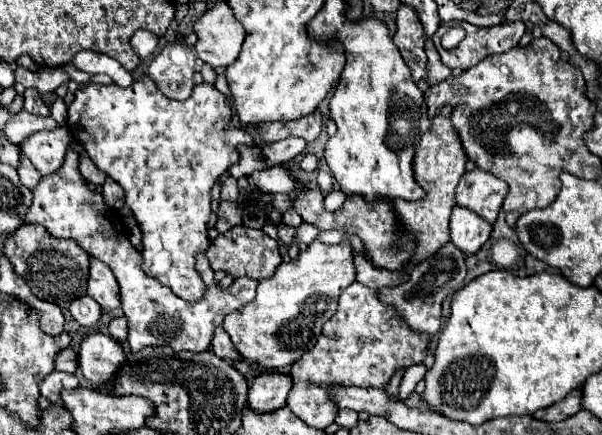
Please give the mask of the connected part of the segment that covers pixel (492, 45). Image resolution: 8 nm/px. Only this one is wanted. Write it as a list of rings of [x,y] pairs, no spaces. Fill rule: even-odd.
[[[454,20],[454,22],[442,22],[438,32],[434,34],[432,42],[436,44],[440,58],[448,68],[468,70],[490,54],[502,54],[502,52],[512,50],[520,42],[524,32],[526,32],[526,26],[522,22],[506,22],[500,26],[482,28],[482,26],[472,26],[464,20],[462,22]],[[452,26],[462,26],[466,30],[466,38],[456,48],[446,50],[440,44],[440,38]]]

